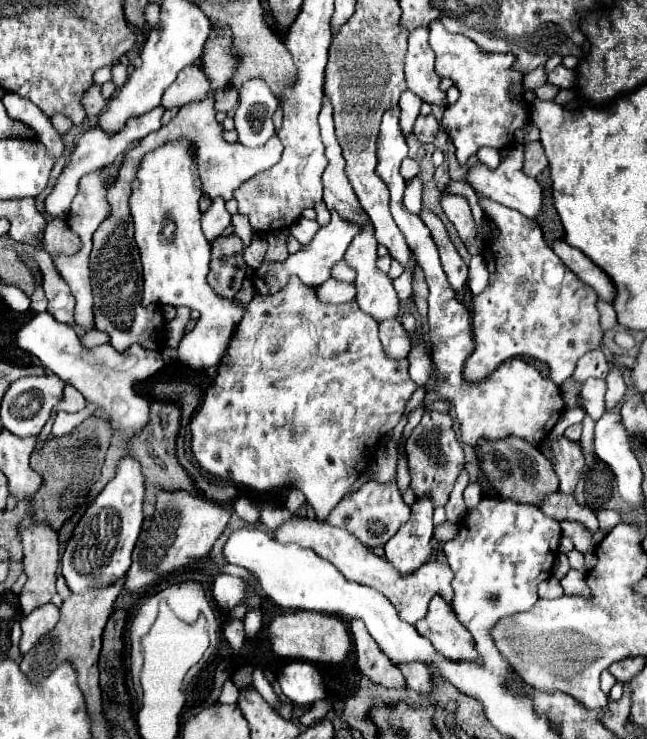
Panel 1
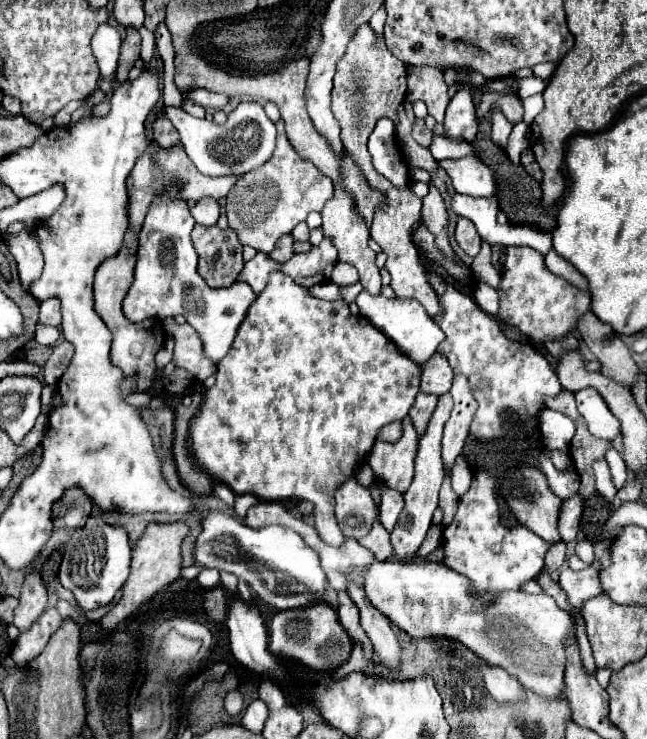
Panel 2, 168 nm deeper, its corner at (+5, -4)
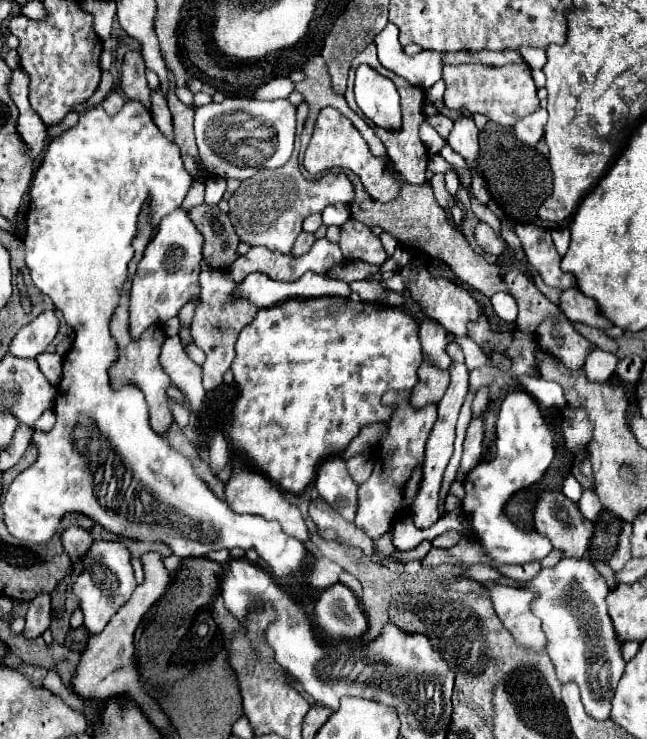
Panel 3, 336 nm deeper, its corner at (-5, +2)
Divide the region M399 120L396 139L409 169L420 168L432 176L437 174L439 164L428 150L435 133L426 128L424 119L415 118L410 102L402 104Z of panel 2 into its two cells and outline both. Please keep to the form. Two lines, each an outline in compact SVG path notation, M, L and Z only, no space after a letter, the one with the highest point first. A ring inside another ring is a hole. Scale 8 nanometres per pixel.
M406 101L406 103L402 104L401 109L399 109L399 120L396 139L409 169L420 168L421 170L426 170L432 176L437 174L439 167L437 160L432 156L430 150L418 144L411 134L412 123L415 120L412 103Z
M415 118L414 123L412 123L411 134L418 144L421 144L421 146L424 146L425 148L429 148L435 133L426 128L426 124L424 123L424 119Z

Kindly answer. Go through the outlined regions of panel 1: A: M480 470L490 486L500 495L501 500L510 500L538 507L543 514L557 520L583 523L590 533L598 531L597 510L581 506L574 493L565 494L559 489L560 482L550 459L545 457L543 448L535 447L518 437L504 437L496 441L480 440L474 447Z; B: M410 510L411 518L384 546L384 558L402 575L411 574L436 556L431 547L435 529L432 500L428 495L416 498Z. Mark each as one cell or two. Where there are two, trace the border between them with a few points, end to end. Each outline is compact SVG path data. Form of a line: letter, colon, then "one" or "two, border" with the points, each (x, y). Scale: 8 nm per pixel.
A: two, border (558, 489), (546, 493), (539, 500), (538, 506)
B: one

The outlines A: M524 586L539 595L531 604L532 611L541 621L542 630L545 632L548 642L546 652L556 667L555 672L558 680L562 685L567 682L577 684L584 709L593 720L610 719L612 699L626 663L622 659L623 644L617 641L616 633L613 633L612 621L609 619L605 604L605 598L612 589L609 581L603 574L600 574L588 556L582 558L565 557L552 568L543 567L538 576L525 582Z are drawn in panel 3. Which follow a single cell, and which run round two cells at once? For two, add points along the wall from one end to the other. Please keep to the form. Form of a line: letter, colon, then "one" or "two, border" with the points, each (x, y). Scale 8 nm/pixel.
A: one

